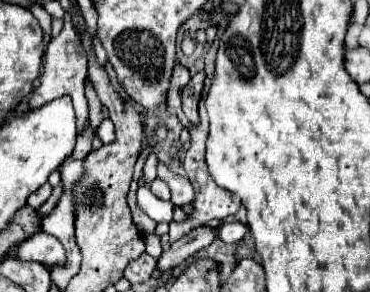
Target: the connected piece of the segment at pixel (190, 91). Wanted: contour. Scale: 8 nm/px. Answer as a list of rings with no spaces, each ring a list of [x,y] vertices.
[[[197,72],[189,84],[183,88],[183,112],[185,116],[191,120],[191,124],[197,124],[199,122],[199,112],[197,112],[197,106],[199,106],[199,98],[201,98],[201,92],[203,92],[203,82],[205,82],[205,72]]]

